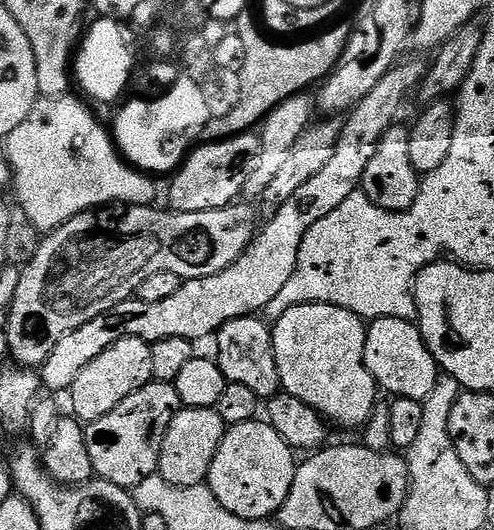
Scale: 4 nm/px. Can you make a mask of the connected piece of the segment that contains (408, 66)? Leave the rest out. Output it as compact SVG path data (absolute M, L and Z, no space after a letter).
M414 55L411 59L405 59L403 58L395 63L388 73L384 73L384 77L380 77L380 82L372 88L372 93L368 93L368 97L364 97L359 101L349 114L345 116L342 132L340 133L340 141L336 145L328 163L307 183L300 185L300 189L296 189L296 193L279 206L282 208L267 223L265 220L261 231L253 238L252 242L254 244L251 247L249 244L241 258L235 261L228 269L224 269L212 277L185 280L179 292L170 299L164 300L159 306L138 301L134 302L135 304L128 304L127 307L116 307L108 313L104 313L94 319L92 317L89 321L83 322L74 331L63 334L55 342L54 352L51 353L49 360L43 363L40 368L40 378L45 390L47 392L49 390L62 391L62 393L69 392L76 381L76 377L80 377L82 370L93 359L100 357L100 353L107 351L114 342L125 338L125 336L141 337L150 341L155 337L180 335L183 337L189 336L191 340L199 341L198 339L206 339L209 335L211 338L228 321L239 319L245 315L257 316L259 313L265 312L268 304L284 289L284 285L288 285L288 281L298 264L300 245L304 241L308 229L312 229L312 225L316 225L316 221L328 217L328 213L332 213L332 209L336 209L336 205L341 205L342 202L347 201L353 191L361 188L362 174L364 169L368 169L368 161L372 161L372 153L376 153L380 137L384 137L384 133L388 128L395 126L397 119L394 118L401 113L402 106L406 103L406 94L410 90L411 94L421 84L423 77L426 76L428 63L425 58L422 60L420 56Z

